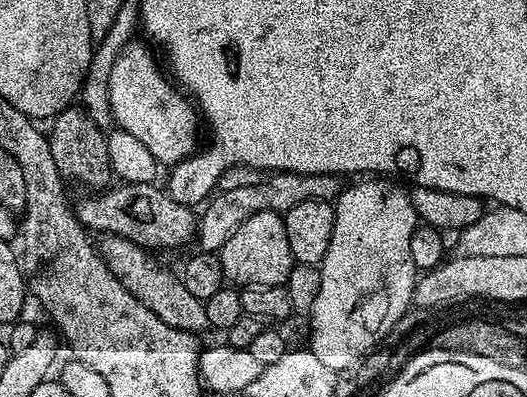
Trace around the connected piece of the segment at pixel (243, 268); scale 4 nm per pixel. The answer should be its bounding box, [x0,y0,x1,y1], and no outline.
[218,210,294,288]

